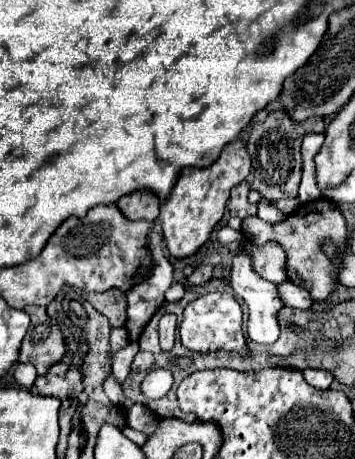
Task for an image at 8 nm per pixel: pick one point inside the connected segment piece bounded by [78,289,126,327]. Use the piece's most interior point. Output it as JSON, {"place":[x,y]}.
{"place":[111,303]}

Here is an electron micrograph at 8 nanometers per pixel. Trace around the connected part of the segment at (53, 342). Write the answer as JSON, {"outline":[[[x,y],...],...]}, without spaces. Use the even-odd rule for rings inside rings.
{"outline":[[[28,305],[24,309],[32,317],[32,327],[28,329],[22,347],[20,347],[20,363],[32,363],[38,375],[44,375],[60,357],[64,355],[64,337],[54,319],[46,315],[44,307]]]}

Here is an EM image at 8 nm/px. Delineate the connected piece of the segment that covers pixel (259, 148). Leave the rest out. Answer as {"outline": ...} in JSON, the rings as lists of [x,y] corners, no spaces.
{"outline":[[[284,109],[272,111],[264,123],[256,123],[250,131],[250,139],[246,143],[248,155],[252,159],[252,173],[232,189],[232,197],[228,203],[230,215],[246,219],[256,215],[256,205],[248,203],[248,193],[252,189],[260,191],[266,199],[282,199],[282,197],[296,197],[298,185],[302,177],[302,157],[300,157],[300,143],[304,133],[308,131],[324,131],[324,119],[310,117],[306,121],[294,121]]]}

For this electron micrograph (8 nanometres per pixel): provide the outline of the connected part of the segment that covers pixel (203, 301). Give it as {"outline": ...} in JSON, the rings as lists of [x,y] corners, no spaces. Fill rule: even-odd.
{"outline":[[[230,293],[202,295],[184,309],[184,319],[180,323],[182,345],[196,351],[220,351],[230,349],[232,353],[246,353],[246,337],[242,331],[242,309]]]}

